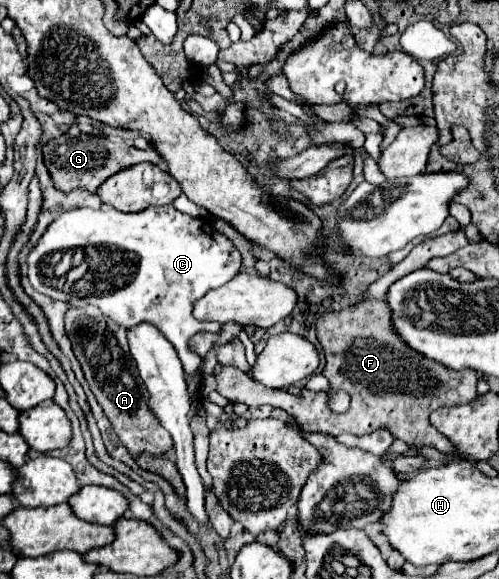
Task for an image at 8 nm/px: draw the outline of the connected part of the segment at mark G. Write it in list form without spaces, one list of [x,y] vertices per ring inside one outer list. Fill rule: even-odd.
[[[62,135],[62,137],[46,141],[42,151],[44,151],[44,163],[52,175],[52,181],[62,191],[72,191],[76,187],[96,191],[108,177],[112,177],[114,173],[120,173],[132,165],[138,165],[138,163],[152,163],[158,167],[164,165],[164,159],[158,155],[156,149],[140,151],[134,145],[126,145],[124,141],[110,141],[110,139],[94,137],[94,135],[90,135],[90,137]]]

